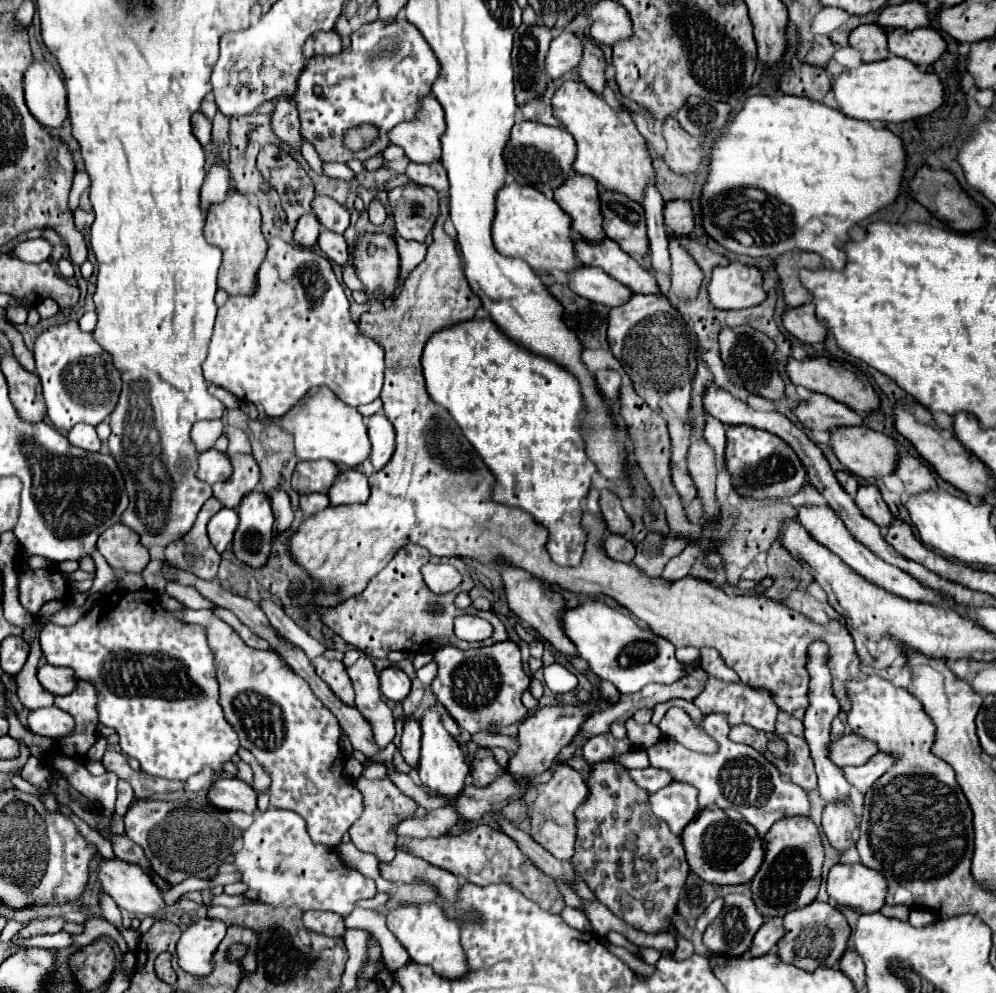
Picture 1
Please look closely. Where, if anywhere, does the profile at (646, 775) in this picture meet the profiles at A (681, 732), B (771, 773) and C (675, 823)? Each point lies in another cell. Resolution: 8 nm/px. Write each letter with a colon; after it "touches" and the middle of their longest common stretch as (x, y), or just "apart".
A: apart
B: touches (664, 771)
C: touches (661, 788)

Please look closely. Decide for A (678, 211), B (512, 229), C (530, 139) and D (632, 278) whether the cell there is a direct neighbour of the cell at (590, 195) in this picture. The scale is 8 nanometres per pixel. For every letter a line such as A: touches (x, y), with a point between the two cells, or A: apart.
A: apart
B: touches (567, 215)
C: touches (561, 183)
D: touches (589, 239)

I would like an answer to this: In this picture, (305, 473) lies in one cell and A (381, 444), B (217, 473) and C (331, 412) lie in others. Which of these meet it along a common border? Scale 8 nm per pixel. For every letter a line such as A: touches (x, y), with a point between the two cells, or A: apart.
A: apart
B: apart
C: touches (319, 459)

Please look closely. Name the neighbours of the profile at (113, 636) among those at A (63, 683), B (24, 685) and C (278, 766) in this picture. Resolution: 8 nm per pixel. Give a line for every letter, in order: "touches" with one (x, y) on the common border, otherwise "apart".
A: touches (64, 666)
B: touches (40, 645)
C: touches (217, 675)

